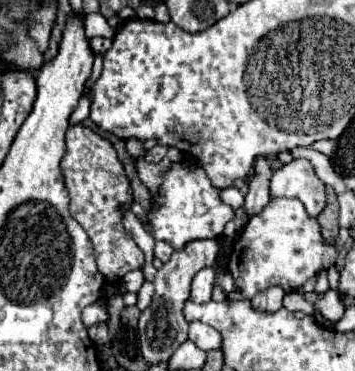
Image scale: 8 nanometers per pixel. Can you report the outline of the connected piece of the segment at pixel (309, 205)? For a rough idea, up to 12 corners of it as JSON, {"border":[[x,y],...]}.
{"border":[[308,159],[278,167],[272,197],[298,197],[312,217],[325,185]]}

